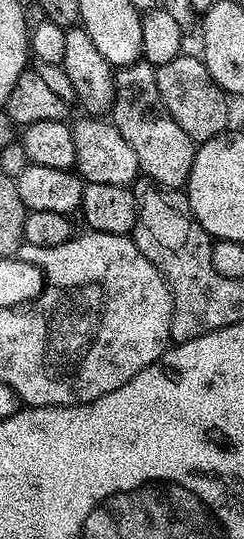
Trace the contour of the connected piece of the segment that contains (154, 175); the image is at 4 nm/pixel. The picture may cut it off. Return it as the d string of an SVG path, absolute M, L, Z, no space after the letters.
M139 61L115 70L112 122L120 137L128 141L132 153L136 153L139 172L145 178L159 183L161 187L185 188L192 173L196 145L188 133L184 133L184 129L172 121L172 113L168 113L164 101L160 101L160 89L156 89L156 67L153 64Z

